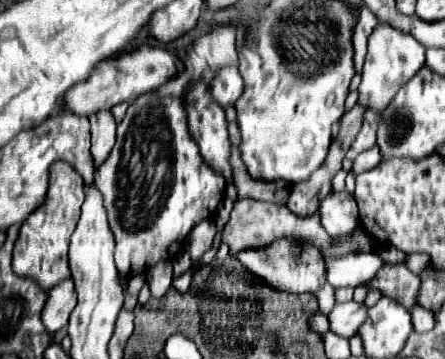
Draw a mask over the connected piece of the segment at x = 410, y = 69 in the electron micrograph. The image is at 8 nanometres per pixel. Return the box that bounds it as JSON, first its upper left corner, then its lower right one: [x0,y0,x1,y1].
[358,25,424,111]

